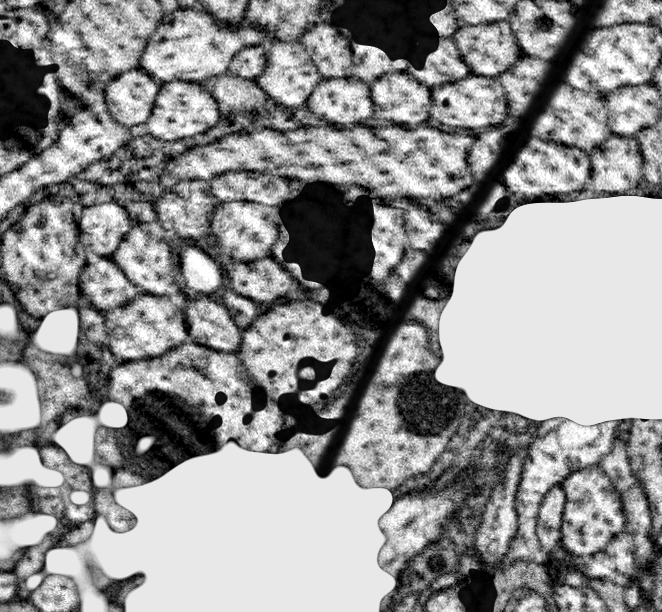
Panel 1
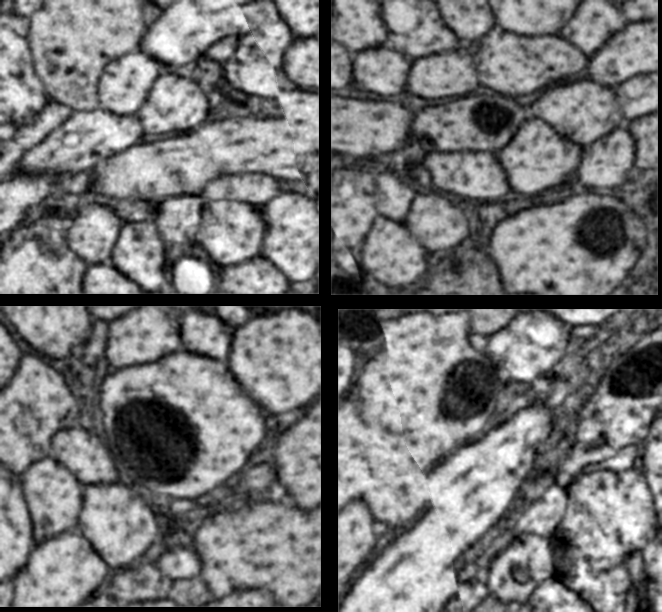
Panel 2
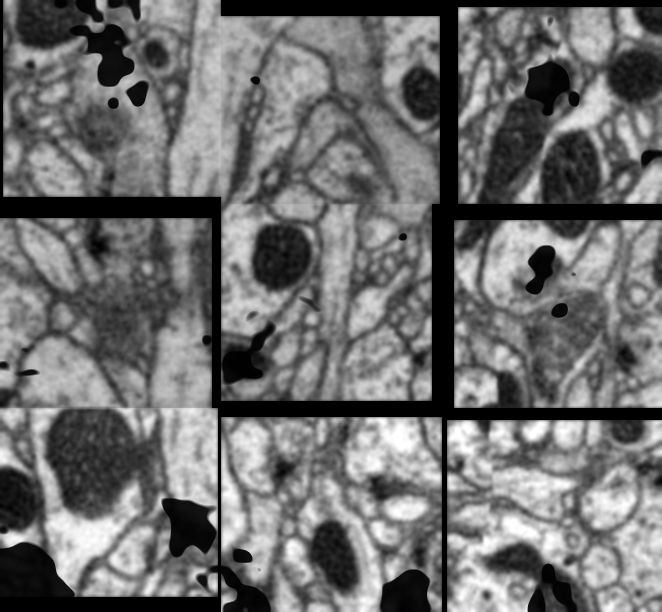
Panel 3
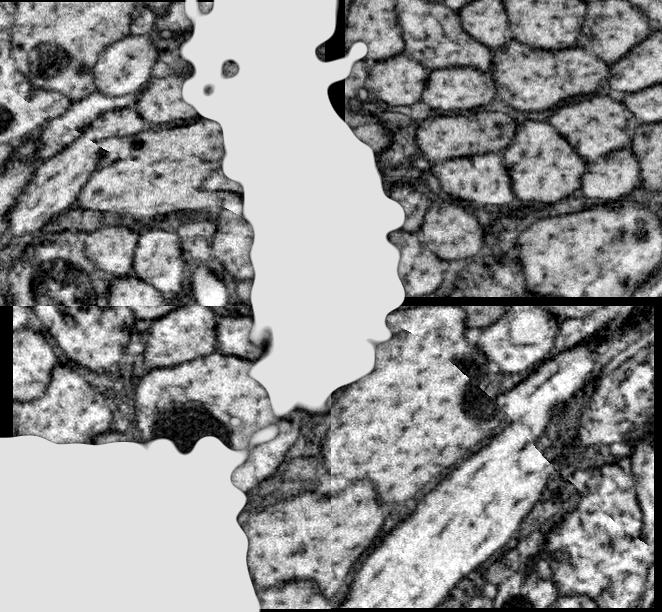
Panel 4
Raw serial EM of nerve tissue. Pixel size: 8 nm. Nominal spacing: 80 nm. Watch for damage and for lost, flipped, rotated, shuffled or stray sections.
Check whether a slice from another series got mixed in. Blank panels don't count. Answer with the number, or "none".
3

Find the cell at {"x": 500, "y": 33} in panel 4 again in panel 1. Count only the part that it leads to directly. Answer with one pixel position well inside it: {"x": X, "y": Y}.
{"x": 487, "y": 50}

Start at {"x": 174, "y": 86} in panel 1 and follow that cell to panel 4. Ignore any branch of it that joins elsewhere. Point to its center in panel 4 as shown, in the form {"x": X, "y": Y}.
{"x": 166, "y": 99}

